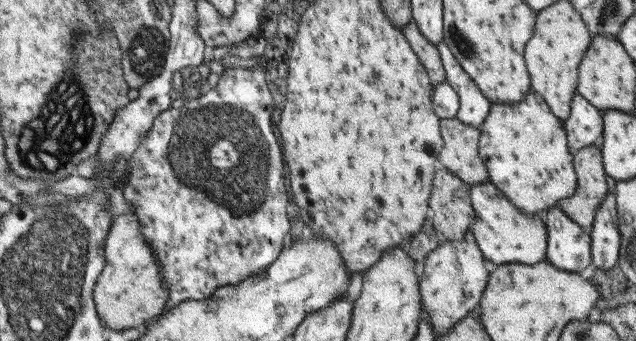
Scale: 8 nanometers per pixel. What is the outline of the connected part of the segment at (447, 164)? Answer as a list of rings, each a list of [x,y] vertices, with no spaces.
[[[441,118],[444,147],[438,165],[449,169],[468,185],[485,183],[488,170],[479,156],[479,127],[463,124],[455,118]]]

